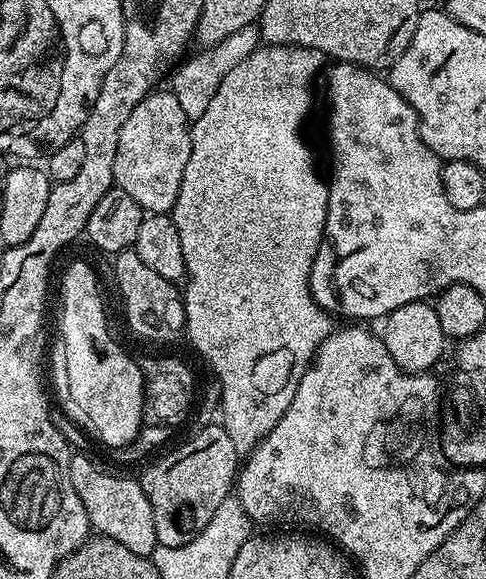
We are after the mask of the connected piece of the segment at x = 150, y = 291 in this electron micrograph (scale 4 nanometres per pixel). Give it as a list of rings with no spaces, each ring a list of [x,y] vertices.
[[[132,249],[116,252],[112,259],[113,279],[117,282],[121,307],[130,329],[139,338],[154,339],[157,343],[173,339],[177,334],[180,336],[185,330],[185,300],[178,284],[167,277],[159,277],[159,273],[150,269]]]

